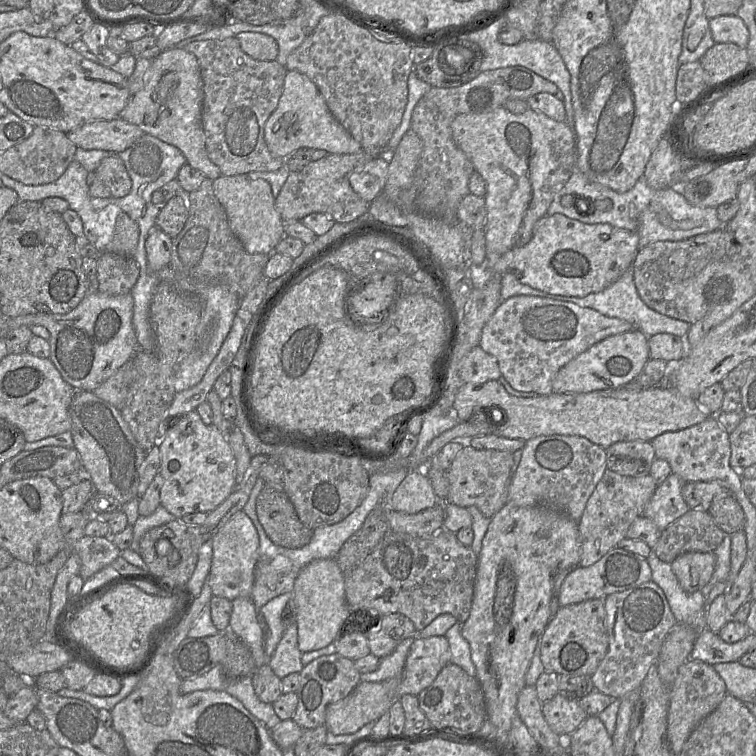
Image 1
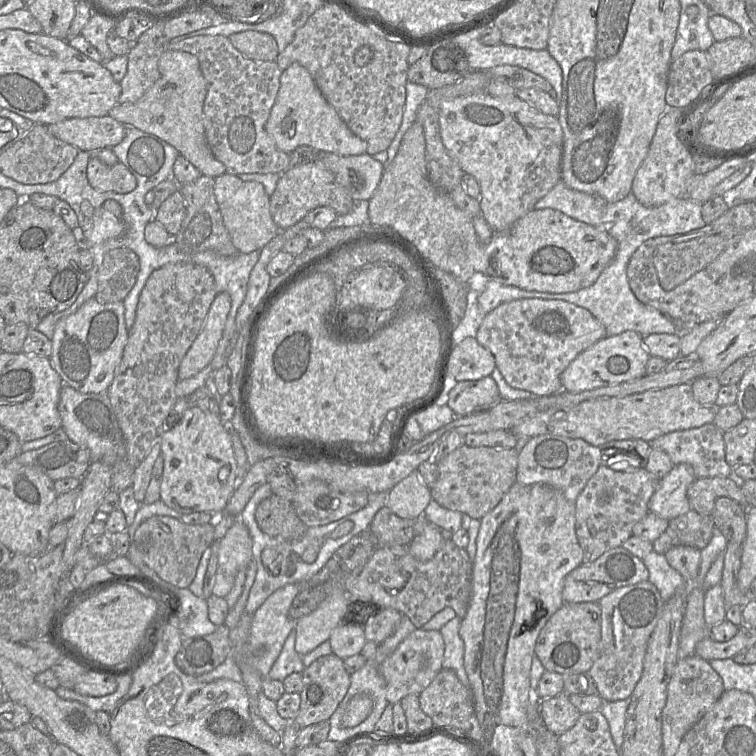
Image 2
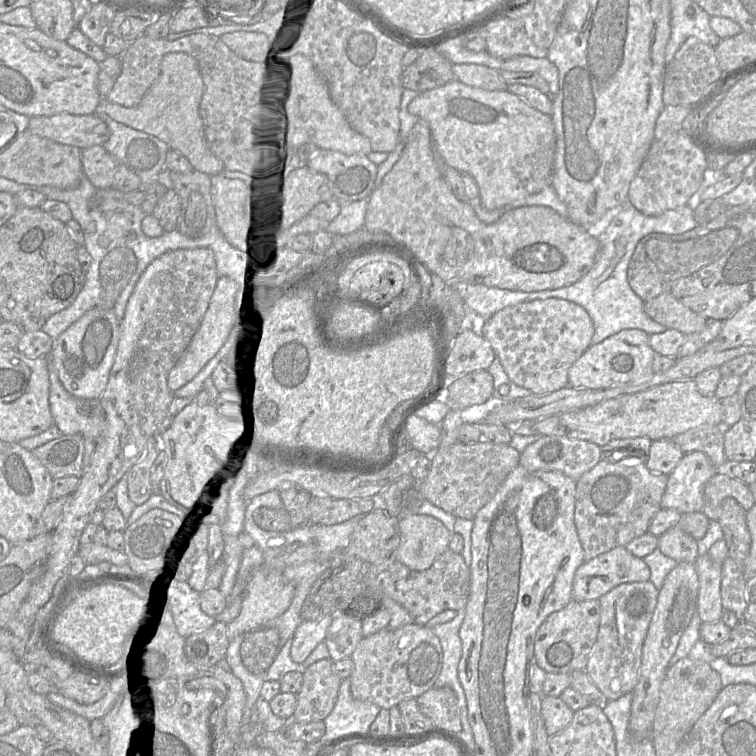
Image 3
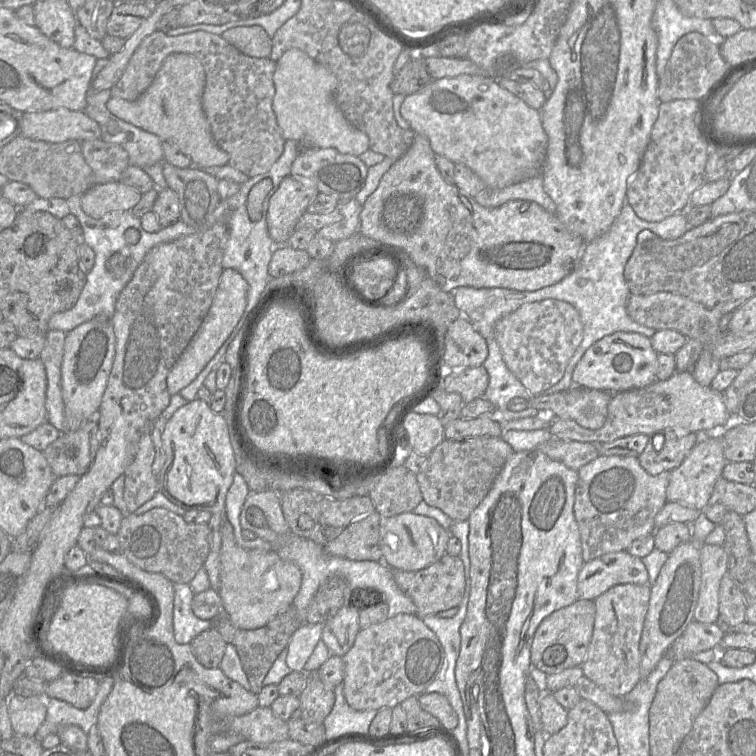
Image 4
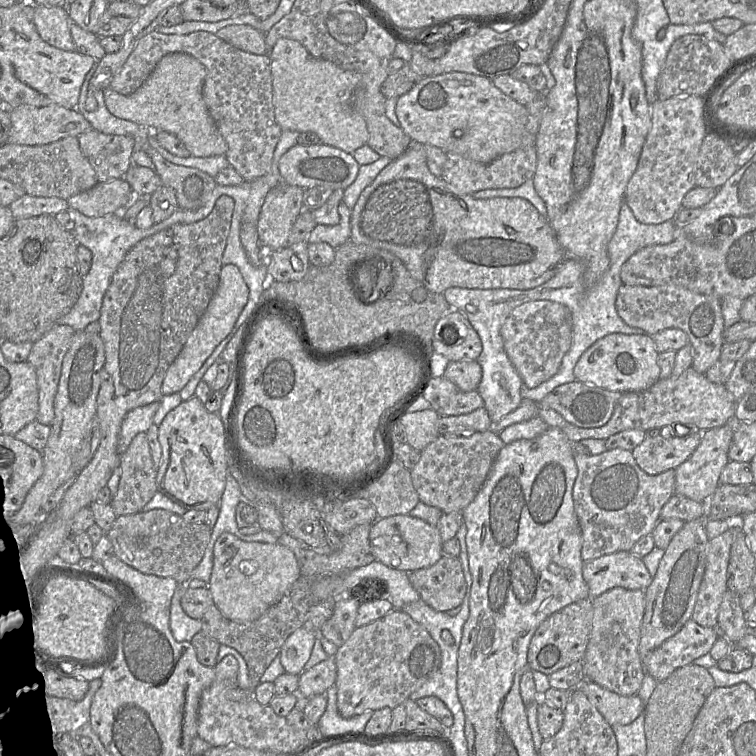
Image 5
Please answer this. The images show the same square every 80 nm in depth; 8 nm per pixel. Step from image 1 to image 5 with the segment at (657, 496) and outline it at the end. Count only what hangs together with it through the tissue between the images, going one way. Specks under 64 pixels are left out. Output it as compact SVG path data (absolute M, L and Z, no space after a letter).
M735 422L704 431L698 447L692 455L675 469L675 494L685 496L697 502L707 504L720 481L720 475L728 464L728 452L732 441Z

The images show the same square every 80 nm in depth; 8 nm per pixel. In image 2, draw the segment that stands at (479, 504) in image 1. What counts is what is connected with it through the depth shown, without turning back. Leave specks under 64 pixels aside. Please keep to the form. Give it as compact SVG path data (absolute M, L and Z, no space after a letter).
M462 444L438 462L439 477L430 489L432 499L446 509L481 520L516 482L517 466L515 448L469 447Z

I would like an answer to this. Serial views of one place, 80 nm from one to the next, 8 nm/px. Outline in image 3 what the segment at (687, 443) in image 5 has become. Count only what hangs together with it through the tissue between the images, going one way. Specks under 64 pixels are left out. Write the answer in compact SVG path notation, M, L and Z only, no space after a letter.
M664 438L651 443L644 464L653 473L669 475L683 456L684 452L672 439Z

